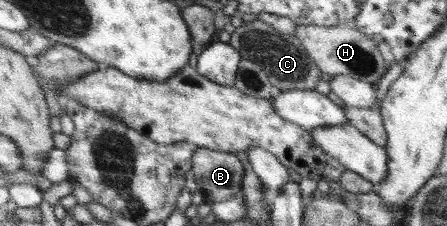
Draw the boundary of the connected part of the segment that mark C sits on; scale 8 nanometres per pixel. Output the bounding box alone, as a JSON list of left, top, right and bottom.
[228,19,322,92]

